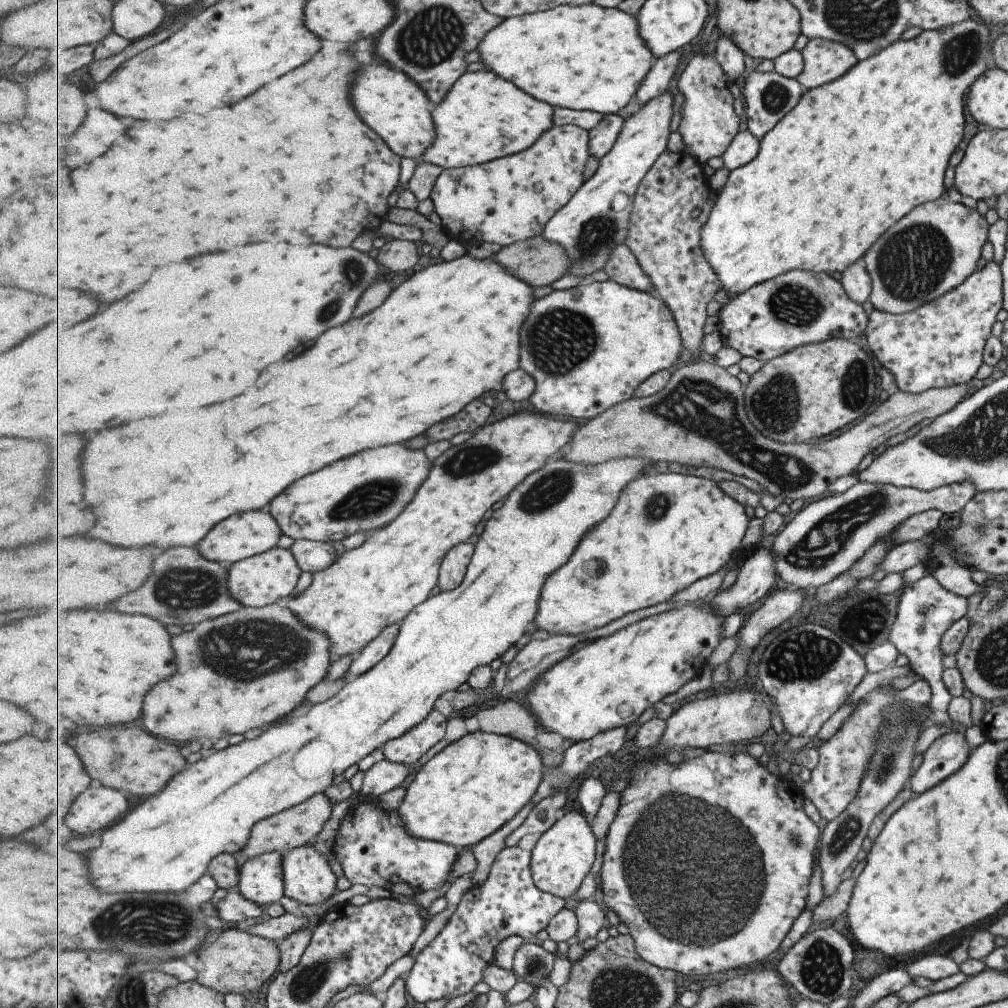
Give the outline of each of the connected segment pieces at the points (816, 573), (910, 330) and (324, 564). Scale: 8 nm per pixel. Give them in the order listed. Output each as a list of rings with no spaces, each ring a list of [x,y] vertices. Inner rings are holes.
[[[859,481],[843,493],[825,496],[800,509],[767,543],[775,554],[782,580],[799,588],[819,588],[847,572],[871,544],[889,535],[908,516],[923,510],[939,510],[942,514],[961,512],[975,493],[971,482],[920,491]]]
[[[986,262],[980,269],[975,269],[953,290],[921,304],[919,308],[905,314],[889,314],[873,309],[869,328],[866,330],[867,346],[875,356],[881,368],[893,376],[899,392],[922,393],[927,389],[939,389],[955,384],[966,384],[977,372],[982,360],[982,350],[989,338],[995,314],[1002,308],[1002,280],[999,265]]]
[[[296,539],[291,545],[299,566],[308,573],[318,573],[337,562],[337,550],[331,544],[309,539]]]

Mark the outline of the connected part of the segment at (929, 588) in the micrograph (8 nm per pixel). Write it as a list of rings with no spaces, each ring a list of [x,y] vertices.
[[[926,575],[912,583],[908,583],[902,590],[903,592],[901,592],[899,600],[897,600],[896,613],[889,631],[888,640],[893,644],[898,654],[907,658],[909,668],[929,685],[930,699],[926,704],[927,708],[929,708],[926,717],[928,719],[927,724],[937,726],[947,724],[951,726],[946,710],[952,696],[947,692],[941,680],[943,670],[941,657],[943,654],[941,654],[939,642],[941,642],[943,632],[953,622],[965,615],[967,597],[957,596],[957,594],[941,588],[939,582],[931,575]]]

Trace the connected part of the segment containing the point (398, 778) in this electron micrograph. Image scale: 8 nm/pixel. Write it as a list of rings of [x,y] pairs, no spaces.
[[[389,759],[378,762],[365,773],[365,782],[362,794],[367,798],[381,796],[393,788],[399,788],[407,776],[409,776],[411,765],[399,764]]]

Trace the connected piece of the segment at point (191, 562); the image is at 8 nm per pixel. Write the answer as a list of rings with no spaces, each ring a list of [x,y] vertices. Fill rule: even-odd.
[[[199,546],[175,547],[163,552],[153,566],[151,578],[139,590],[115,602],[115,610],[143,614],[163,624],[201,624],[245,608],[231,596],[229,567],[203,558]]]

